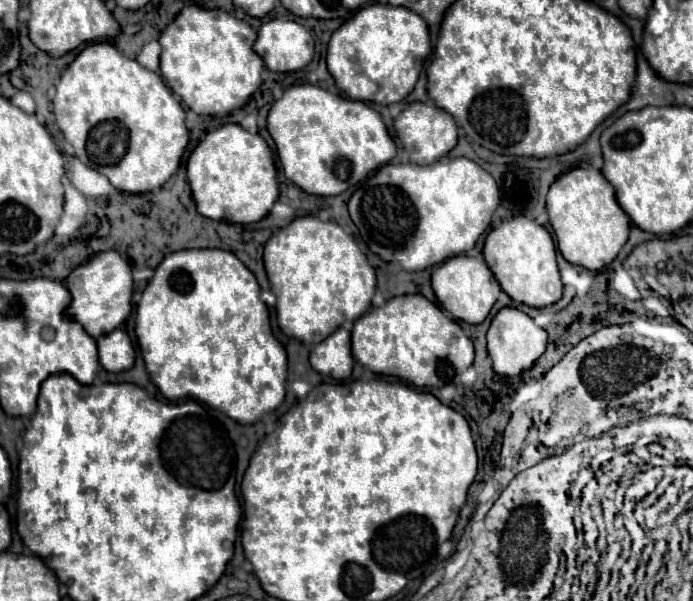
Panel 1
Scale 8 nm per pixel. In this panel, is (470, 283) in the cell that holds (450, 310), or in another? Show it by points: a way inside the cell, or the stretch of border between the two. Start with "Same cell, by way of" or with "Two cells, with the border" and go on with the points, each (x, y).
Same cell, by way of (454, 295)

